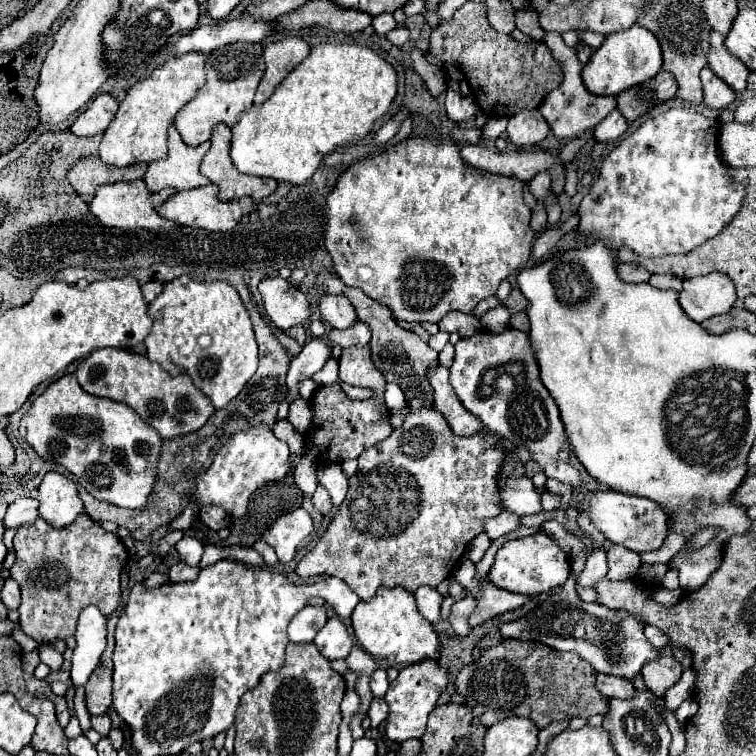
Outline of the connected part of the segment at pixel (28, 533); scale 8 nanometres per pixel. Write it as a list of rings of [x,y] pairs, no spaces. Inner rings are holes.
[[[87,514],[59,530],[39,518],[35,524],[21,526],[13,544],[17,560],[11,566],[11,578],[21,586],[19,624],[33,640],[73,636],[79,612],[89,604],[95,604],[103,616],[111,616],[121,606],[119,574],[127,560],[127,548],[117,534],[103,530]]]

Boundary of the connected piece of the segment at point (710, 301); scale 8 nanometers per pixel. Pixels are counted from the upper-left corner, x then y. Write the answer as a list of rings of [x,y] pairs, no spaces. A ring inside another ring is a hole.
[[[721,272],[687,278],[683,280],[683,288],[679,292],[681,308],[695,322],[703,322],[717,314],[727,314],[735,298],[733,280]]]

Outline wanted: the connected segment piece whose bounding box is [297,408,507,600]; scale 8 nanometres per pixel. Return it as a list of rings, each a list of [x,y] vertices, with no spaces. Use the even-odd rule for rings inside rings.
[[[423,408],[407,414],[401,428],[395,428],[389,438],[359,454],[357,474],[349,478],[345,502],[339,506],[337,516],[319,544],[299,562],[297,574],[301,578],[317,574],[337,576],[345,580],[361,600],[371,600],[381,586],[403,586],[409,592],[415,592],[423,584],[437,588],[455,572],[467,544],[485,530],[483,520],[495,518],[503,510],[497,498],[497,474],[505,454],[505,442],[497,438],[497,434],[481,432],[461,438],[451,432],[437,410]]]

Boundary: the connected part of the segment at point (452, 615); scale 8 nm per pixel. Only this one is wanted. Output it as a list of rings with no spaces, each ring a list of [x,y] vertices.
[[[469,594],[467,598],[463,598],[463,600],[457,600],[453,606],[451,606],[451,612],[449,612],[449,622],[451,622],[451,626],[453,626],[453,630],[459,634],[459,636],[463,636],[463,634],[467,634],[469,632],[469,624],[467,624],[467,618],[469,618],[469,614],[473,612],[473,608],[475,608],[475,598]]]

